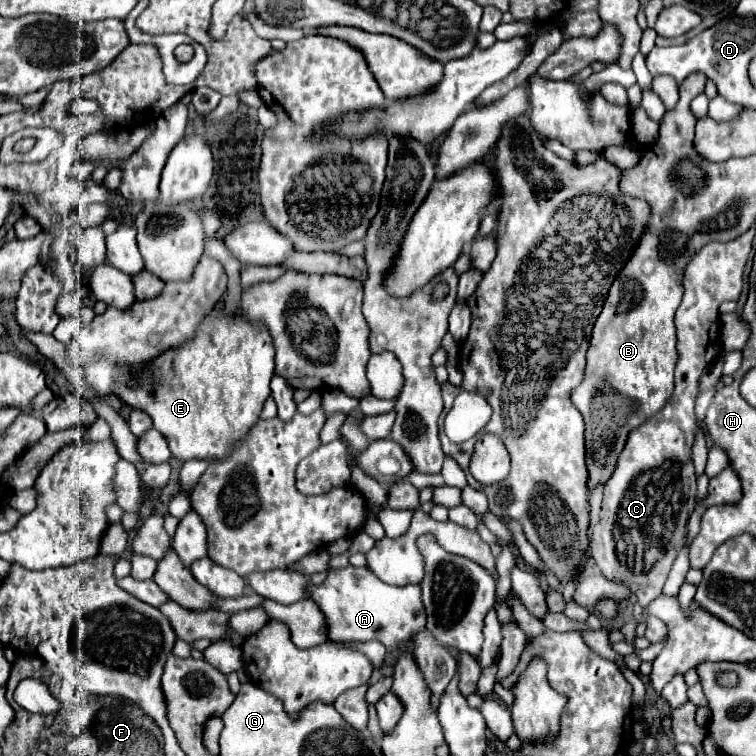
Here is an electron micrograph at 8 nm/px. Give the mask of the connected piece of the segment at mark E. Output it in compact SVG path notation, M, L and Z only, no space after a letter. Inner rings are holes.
M212 310L198 326L194 340L154 360L152 378L156 378L156 370L160 376L158 382L148 382L140 388L116 386L116 394L128 406L140 408L152 418L154 428L166 436L174 460L226 460L230 450L234 450L260 420L262 404L270 396L270 380L274 376L274 348L268 330L260 324L250 324L242 316L230 318L224 310L220 314Z

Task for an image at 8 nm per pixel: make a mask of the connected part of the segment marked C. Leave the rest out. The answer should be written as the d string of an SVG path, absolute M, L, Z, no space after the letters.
M754 228L726 244L710 242L686 266L684 298L676 312L678 362L674 396L648 422L630 432L616 470L604 486L600 522L592 532L590 554L606 578L632 588L642 608L662 594L672 562L686 542L686 522L696 504L690 446L698 428L694 416L698 378L718 356L718 344L710 328L720 328L720 304L738 298L742 292L742 272L752 250L752 238Z

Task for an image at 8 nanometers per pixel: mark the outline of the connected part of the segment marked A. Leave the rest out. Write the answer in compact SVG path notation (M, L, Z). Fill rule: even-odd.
M346 566L344 570L328 572L328 578L314 588L308 588L310 598L322 606L332 640L378 640L388 650L400 650L418 628L426 628L426 612L420 598L420 586L390 586L374 576L370 568Z

